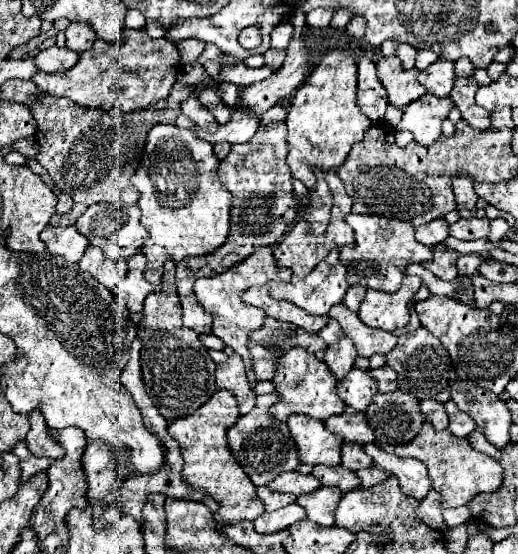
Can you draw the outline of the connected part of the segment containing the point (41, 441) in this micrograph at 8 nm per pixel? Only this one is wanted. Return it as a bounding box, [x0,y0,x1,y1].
[26,411,64,457]

